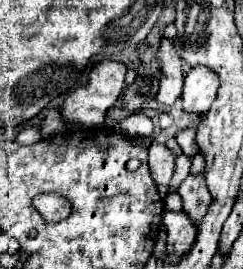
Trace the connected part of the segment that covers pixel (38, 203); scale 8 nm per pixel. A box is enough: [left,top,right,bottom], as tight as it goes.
[32,194,72,222]

